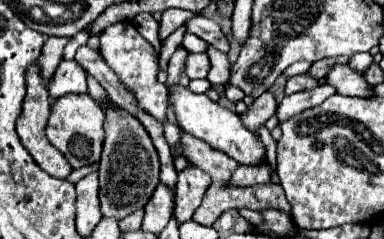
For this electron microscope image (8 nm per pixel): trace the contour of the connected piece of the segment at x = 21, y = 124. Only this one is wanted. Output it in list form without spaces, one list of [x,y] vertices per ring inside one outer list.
[[[38,61],[28,67],[28,75],[26,75],[26,97],[24,97],[24,103],[22,103],[22,111],[20,111],[20,117],[16,121],[16,131],[18,131],[18,137],[22,141],[22,145],[30,151],[30,155],[34,157],[34,161],[52,177],[60,177],[60,179],[66,179],[72,171],[72,167],[66,163],[66,159],[62,159],[60,151],[56,147],[50,145],[50,141],[46,139],[44,135],[44,129],[46,129],[46,123],[48,123],[48,115],[50,115],[50,95],[48,95],[48,89],[44,87],[44,79],[40,79],[40,65]]]

